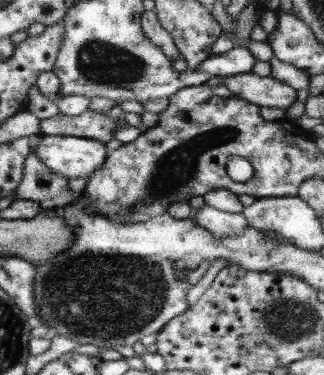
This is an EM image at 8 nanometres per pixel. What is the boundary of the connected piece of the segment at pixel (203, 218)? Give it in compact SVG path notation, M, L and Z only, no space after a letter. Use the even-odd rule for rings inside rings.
M207 204L202 209L193 209L194 223L214 235L214 238L224 240L243 233L248 227L242 213L222 212Z

